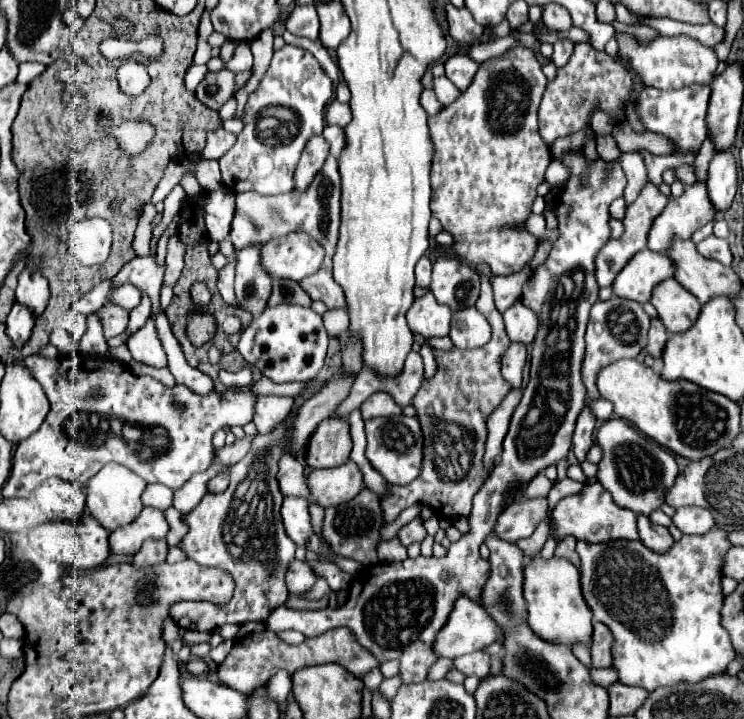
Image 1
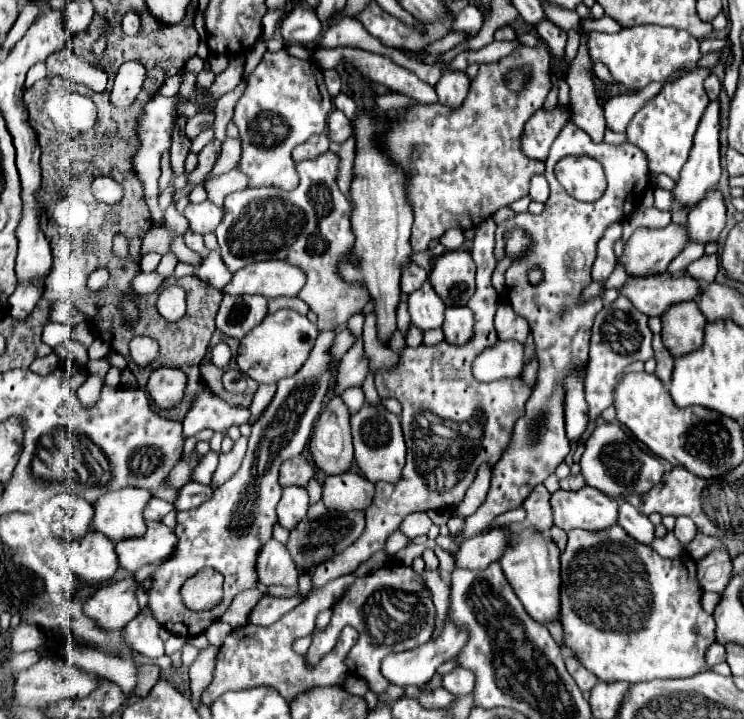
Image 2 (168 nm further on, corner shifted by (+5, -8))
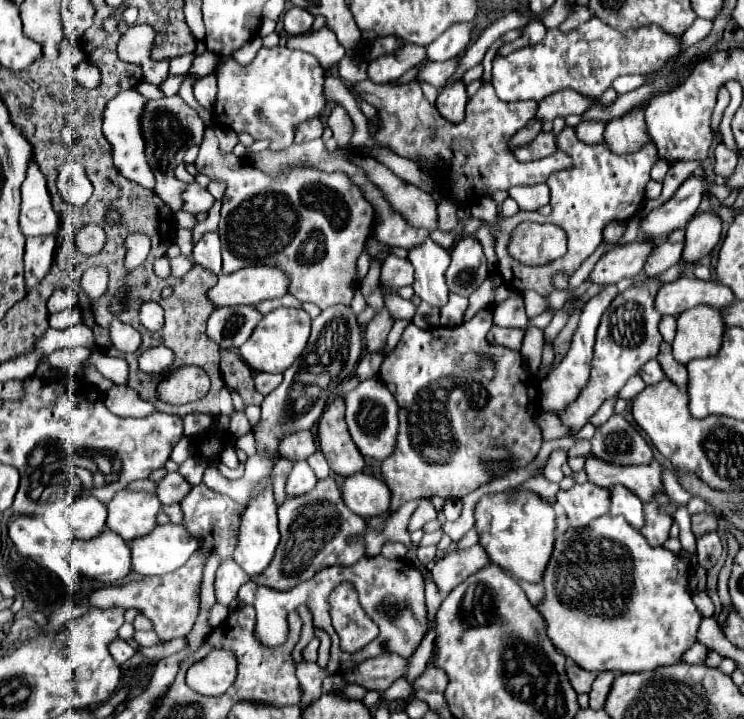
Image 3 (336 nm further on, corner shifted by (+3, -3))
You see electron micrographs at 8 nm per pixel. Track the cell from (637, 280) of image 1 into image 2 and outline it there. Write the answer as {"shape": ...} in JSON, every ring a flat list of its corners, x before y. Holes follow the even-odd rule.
{"shape":[[666,272,660,276,648,276,648,280,628,280,626,286,620,288,620,294,628,296,646,316,662,316,672,304,696,300,700,290,700,282,692,280,686,272,676,276]]}

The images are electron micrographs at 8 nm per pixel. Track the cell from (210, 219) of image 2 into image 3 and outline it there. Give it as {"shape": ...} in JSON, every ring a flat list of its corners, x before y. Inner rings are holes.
{"shape":[[190,183,182,197,184,197,184,207,182,209,192,213,192,215,208,213,210,207,214,205,214,197,204,187,198,187,196,183]]}

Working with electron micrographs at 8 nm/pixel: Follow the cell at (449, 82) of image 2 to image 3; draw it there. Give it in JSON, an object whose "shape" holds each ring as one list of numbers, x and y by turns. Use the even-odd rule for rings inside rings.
{"shape":[[454,81,452,85,444,87,442,93,436,99,438,111,448,119,448,121,462,121,464,119,464,107,468,103,466,95,466,85,462,81]]}

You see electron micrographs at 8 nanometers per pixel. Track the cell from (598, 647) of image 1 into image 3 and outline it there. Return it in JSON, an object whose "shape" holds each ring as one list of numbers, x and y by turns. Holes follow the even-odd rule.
{"shape":[[568,663,568,665,566,665,566,673,568,673,568,677,570,677,572,687,574,687,578,693,588,693,590,687,592,687,592,683,594,683,594,679,596,679,596,673,590,673,590,671,578,667,576,663]]}

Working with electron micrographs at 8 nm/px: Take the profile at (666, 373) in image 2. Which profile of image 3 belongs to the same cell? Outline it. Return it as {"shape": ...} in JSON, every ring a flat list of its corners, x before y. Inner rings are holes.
{"shape":[[662,343,660,347,660,353,658,353,658,363,662,365,662,371,664,375,676,383,678,387,682,387,682,391,686,389,686,381,688,381,688,373,686,373,686,367,682,363,678,363,674,357,672,357,672,345,670,343]]}

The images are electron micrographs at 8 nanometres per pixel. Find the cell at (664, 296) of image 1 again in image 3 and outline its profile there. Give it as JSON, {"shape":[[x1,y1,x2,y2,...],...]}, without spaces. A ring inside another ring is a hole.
{"shape":[[694,307,686,315,678,315,678,329,672,341,674,359,678,363,688,363,696,357,716,355,722,343,722,317,718,309,712,307]]}

